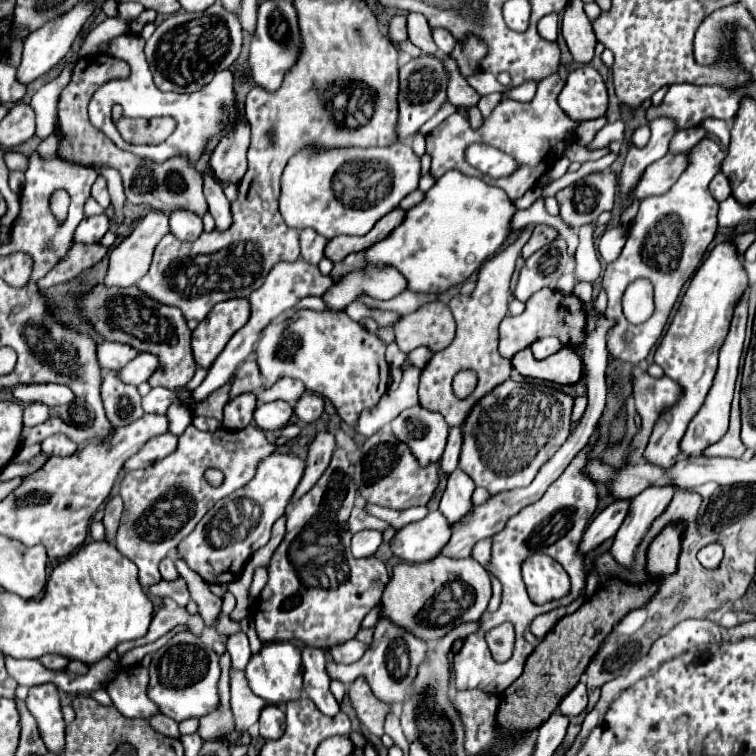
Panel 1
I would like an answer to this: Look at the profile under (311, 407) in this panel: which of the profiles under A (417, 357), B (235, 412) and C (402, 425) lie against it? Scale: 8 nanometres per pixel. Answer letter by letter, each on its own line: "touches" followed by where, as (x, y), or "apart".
A: apart
B: apart
C: apart

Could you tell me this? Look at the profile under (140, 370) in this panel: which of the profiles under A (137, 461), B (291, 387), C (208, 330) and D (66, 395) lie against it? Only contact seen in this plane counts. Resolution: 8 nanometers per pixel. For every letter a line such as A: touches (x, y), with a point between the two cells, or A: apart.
A: apart
B: apart
C: apart
D: apart

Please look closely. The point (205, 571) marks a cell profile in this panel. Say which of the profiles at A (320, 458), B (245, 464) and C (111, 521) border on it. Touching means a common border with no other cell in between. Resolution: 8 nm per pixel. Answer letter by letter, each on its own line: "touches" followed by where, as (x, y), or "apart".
A: touches (300, 481)
B: touches (224, 497)
C: apart

